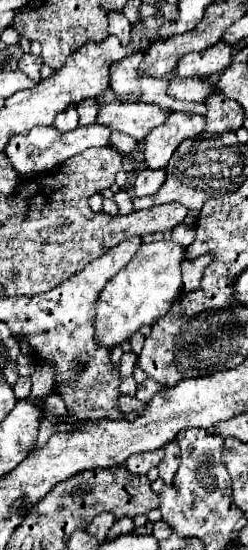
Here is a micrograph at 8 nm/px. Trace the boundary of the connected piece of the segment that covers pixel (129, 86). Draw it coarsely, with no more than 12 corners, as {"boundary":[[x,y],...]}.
{"boundary":[[142,53],[110,65],[120,101],[206,115],[203,102],[180,101],[168,79],[142,77]]}

